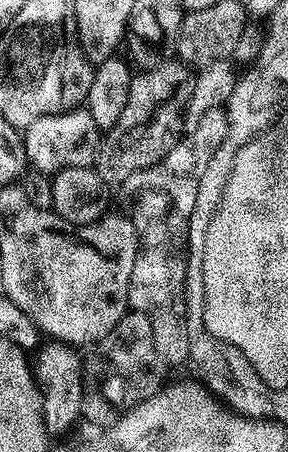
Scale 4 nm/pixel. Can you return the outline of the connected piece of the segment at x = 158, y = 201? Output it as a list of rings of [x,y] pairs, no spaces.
[[[222,108],[206,112],[201,116],[193,129],[186,130],[178,144],[171,148],[152,167],[142,168],[125,178],[117,193],[131,203],[127,216],[134,225],[138,238],[138,251],[134,257],[133,275],[127,288],[127,303],[134,312],[145,315],[149,327],[153,329],[153,343],[158,357],[164,366],[188,364],[189,335],[184,327],[185,307],[183,306],[183,288],[185,287],[186,244],[188,237],[189,216],[193,213],[194,200],[197,199],[197,188],[206,164],[216,153],[226,135],[226,115]]]

